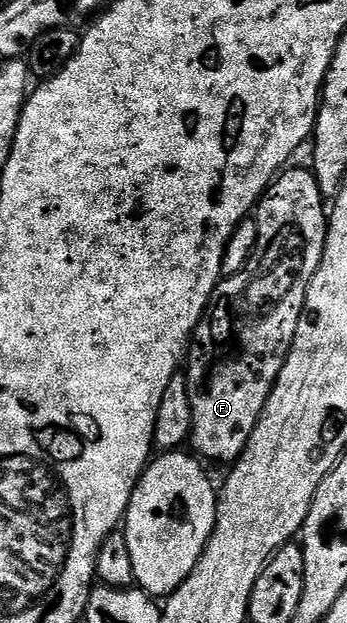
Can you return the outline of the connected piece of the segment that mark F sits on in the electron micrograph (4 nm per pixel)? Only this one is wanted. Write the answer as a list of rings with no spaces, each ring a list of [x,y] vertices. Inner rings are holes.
[[[308,166],[305,167],[293,167],[282,170],[281,174],[277,176],[269,185],[269,190],[261,196],[256,208],[255,218],[257,221],[257,244],[263,245],[265,239],[273,237],[273,235],[279,235],[279,231],[285,231],[285,229],[299,229],[305,237],[305,253],[303,253],[303,273],[301,277],[297,279],[293,291],[289,293],[289,297],[283,301],[283,305],[273,313],[273,317],[267,321],[267,323],[259,323],[255,325],[253,329],[249,329],[245,333],[245,351],[239,351],[239,353],[247,353],[243,357],[237,355],[237,351],[229,351],[229,357],[227,357],[227,345],[223,343],[217,343],[219,347],[213,347],[215,341],[223,341],[229,333],[229,325],[225,323],[225,319],[221,319],[219,311],[223,311],[223,303],[235,295],[235,287],[237,285],[243,285],[247,279],[245,275],[239,277],[235,281],[235,277],[224,277],[221,282],[217,284],[217,288],[211,293],[209,298],[209,304],[205,307],[205,315],[202,316],[197,323],[197,327],[193,330],[193,338],[189,345],[187,352],[187,366],[183,371],[183,378],[185,381],[185,388],[189,391],[189,401],[191,403],[191,417],[193,418],[193,432],[189,435],[189,443],[192,450],[196,452],[202,460],[208,461],[210,459],[213,463],[226,463],[226,465],[232,465],[240,459],[241,454],[245,452],[245,446],[247,441],[251,437],[251,433],[255,429],[257,422],[255,417],[261,417],[265,406],[255,403],[255,397],[261,399],[261,367],[267,367],[267,349],[269,349],[269,384],[273,387],[275,381],[279,377],[279,373],[283,369],[285,359],[289,356],[289,350],[293,344],[293,338],[295,337],[295,329],[299,325],[299,317],[303,313],[303,305],[305,304],[305,298],[307,297],[307,289],[309,288],[309,282],[311,277],[315,277],[315,273],[319,269],[319,261],[323,257],[323,249],[325,248],[325,238],[329,235],[329,221],[327,218],[327,203],[321,194],[319,185],[317,184],[317,178],[314,177],[312,170]],[[211,359],[215,361],[215,367],[213,367],[213,373],[209,373],[209,363]]]

